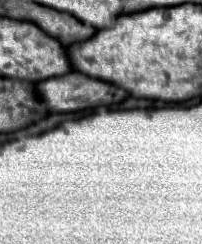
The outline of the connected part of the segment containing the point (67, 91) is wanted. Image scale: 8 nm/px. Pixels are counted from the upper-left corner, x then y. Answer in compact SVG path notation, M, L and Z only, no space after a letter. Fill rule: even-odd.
M78 71L46 79L36 87L50 111L84 111L100 105L122 103L130 97L124 89Z

